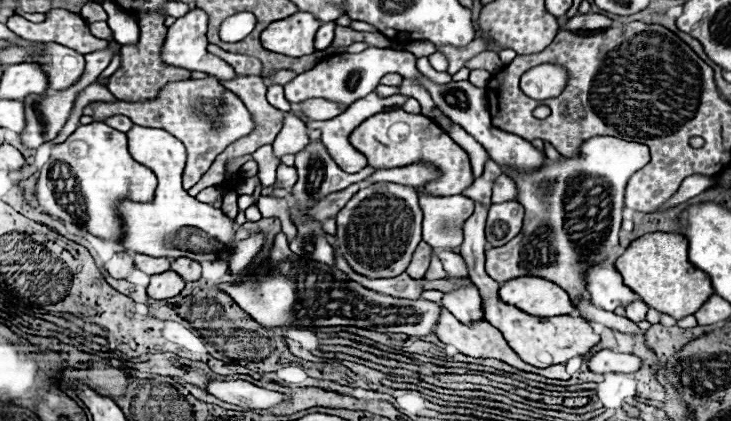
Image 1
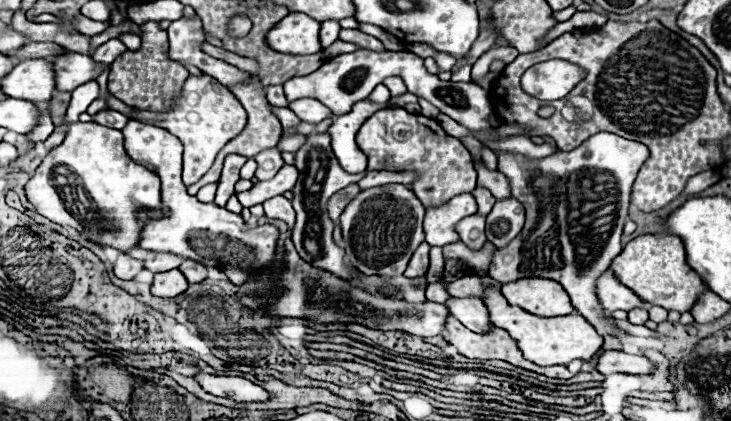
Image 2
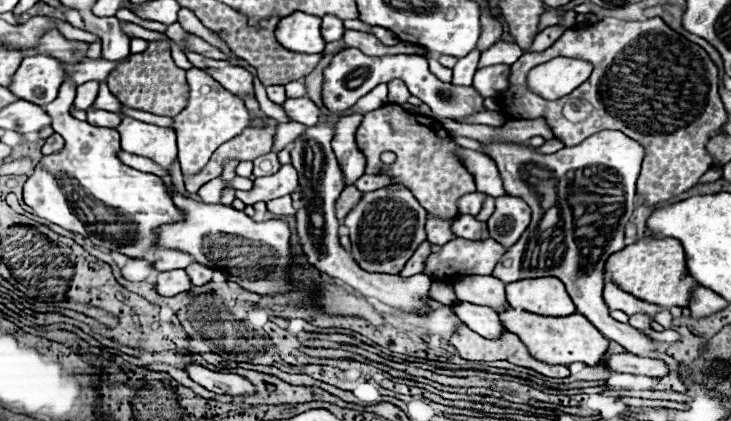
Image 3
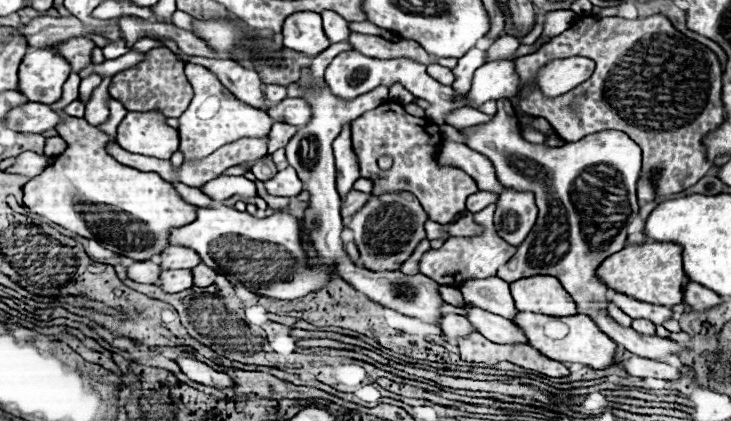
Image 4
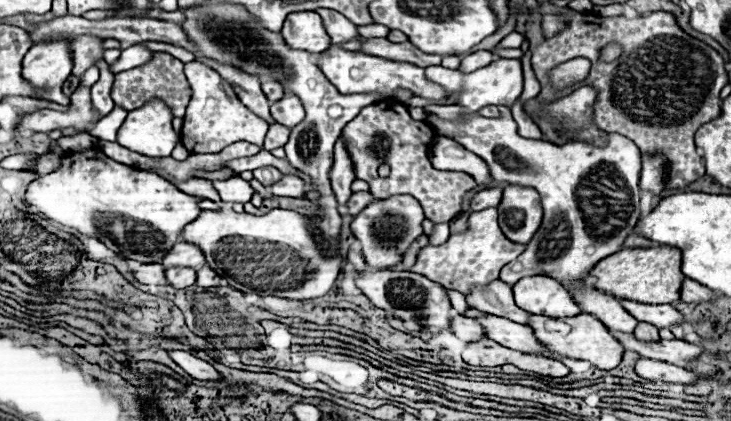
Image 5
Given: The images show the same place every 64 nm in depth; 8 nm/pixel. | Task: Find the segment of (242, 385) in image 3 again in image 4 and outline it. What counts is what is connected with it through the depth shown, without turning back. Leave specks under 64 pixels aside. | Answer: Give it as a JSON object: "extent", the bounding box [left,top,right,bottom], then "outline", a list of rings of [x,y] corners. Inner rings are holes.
{"extent":[176,356,234,388],"outline":[[[180,356],[176,362],[182,368],[182,372],[194,382],[200,382],[200,384],[206,384],[206,386],[214,386],[214,388],[232,388],[234,386],[230,376],[226,376],[224,372],[212,370],[210,366],[206,366],[204,362],[198,362],[192,356]]]}

